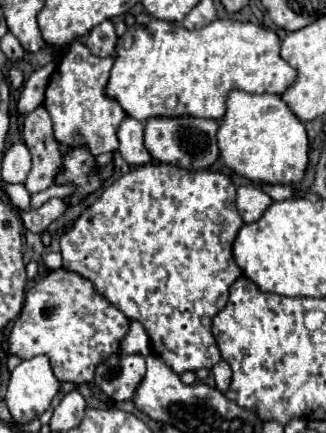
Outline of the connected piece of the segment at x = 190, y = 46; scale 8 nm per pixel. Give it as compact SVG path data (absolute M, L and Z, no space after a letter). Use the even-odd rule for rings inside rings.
M152 19L148 25L132 25L116 43L116 59L110 71L108 85L104 89L106 97L120 103L128 117L146 121L150 117L206 117L222 119L226 111L226 97L232 89L246 93L276 93L282 95L296 79L296 69L292 69L280 57L280 39L274 31L264 29L254 23L216 19L202 29L188 31L182 25ZM176 99L176 105L164 105Z

